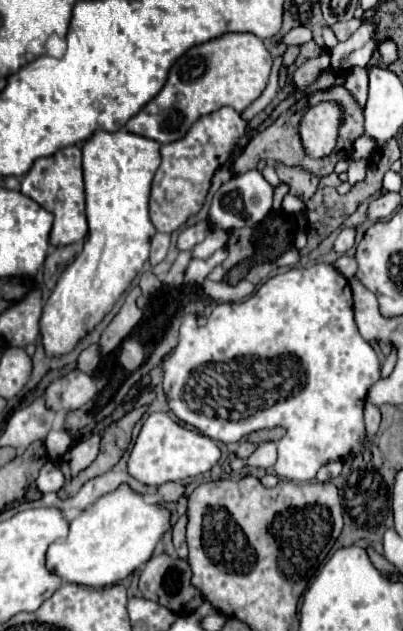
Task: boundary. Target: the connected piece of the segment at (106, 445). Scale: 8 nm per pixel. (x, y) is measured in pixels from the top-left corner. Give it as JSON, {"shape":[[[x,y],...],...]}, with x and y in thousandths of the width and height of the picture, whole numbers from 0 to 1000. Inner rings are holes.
{"shape":[[[345,643],[345,647],[325,650],[295,669],[280,669],[256,685],[256,691],[251,691],[251,716],[236,726],[236,735],[226,735],[226,742],[211,742],[206,748],[196,748],[196,754],[186,761],[161,767],[166,786],[191,783],[211,764],[221,764],[236,754],[251,754],[251,751],[270,748],[300,729],[305,716],[315,713],[315,707],[325,700],[325,681],[350,666],[360,650],[365,650],[365,643]]]}

